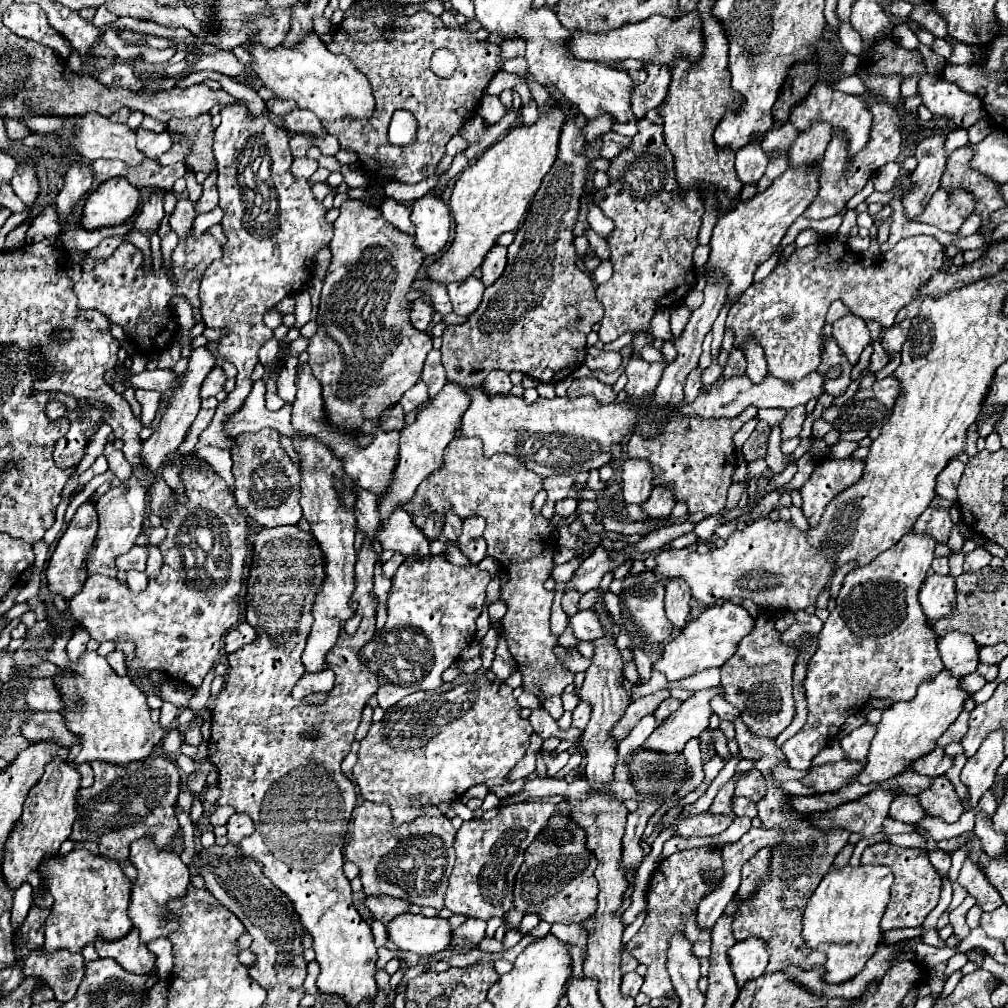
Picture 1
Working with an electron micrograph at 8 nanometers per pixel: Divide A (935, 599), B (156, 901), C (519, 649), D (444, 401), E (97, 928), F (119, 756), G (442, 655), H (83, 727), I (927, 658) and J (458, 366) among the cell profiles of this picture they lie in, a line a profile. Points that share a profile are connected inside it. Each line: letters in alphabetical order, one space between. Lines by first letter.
A
B
C
D
E
F H
G
I
J

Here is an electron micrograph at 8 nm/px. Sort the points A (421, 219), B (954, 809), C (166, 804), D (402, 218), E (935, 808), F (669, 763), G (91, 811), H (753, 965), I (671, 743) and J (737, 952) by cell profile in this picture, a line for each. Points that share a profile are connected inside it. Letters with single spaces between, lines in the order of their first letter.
A
B E
C G
D
F
H J
I

